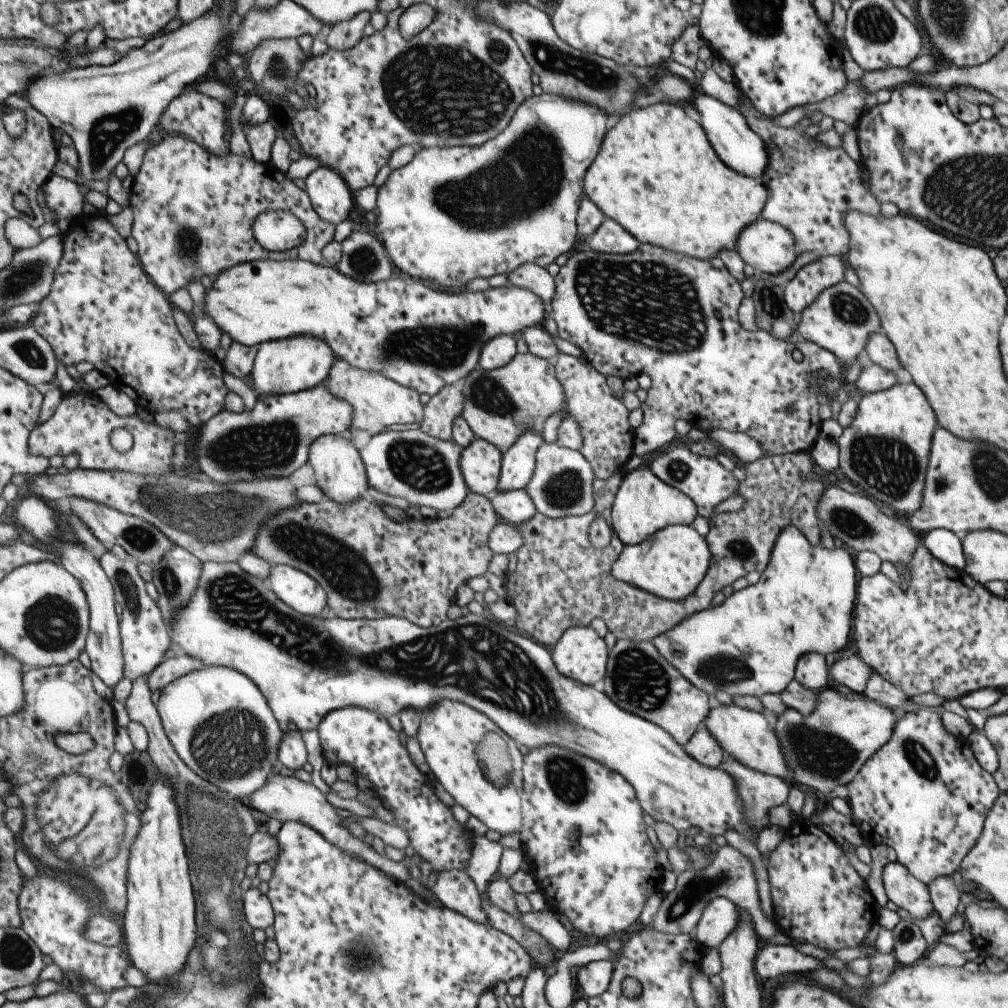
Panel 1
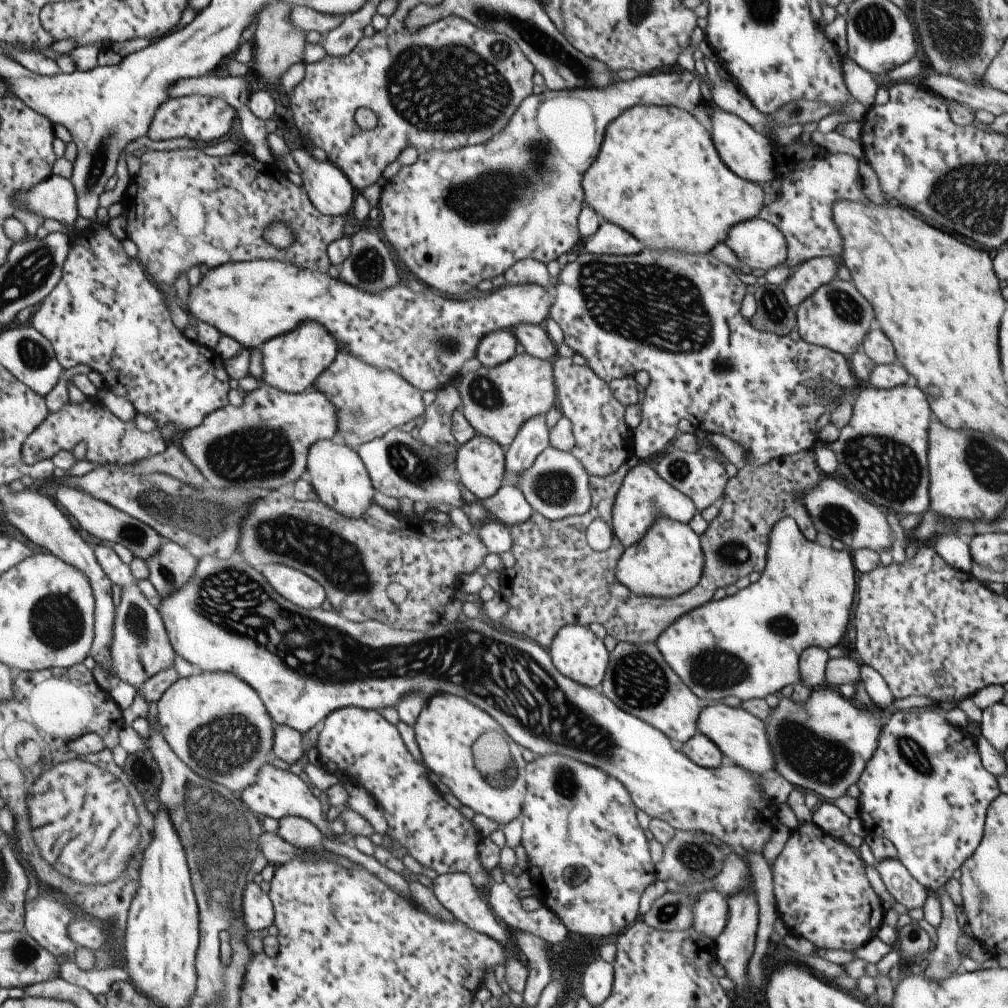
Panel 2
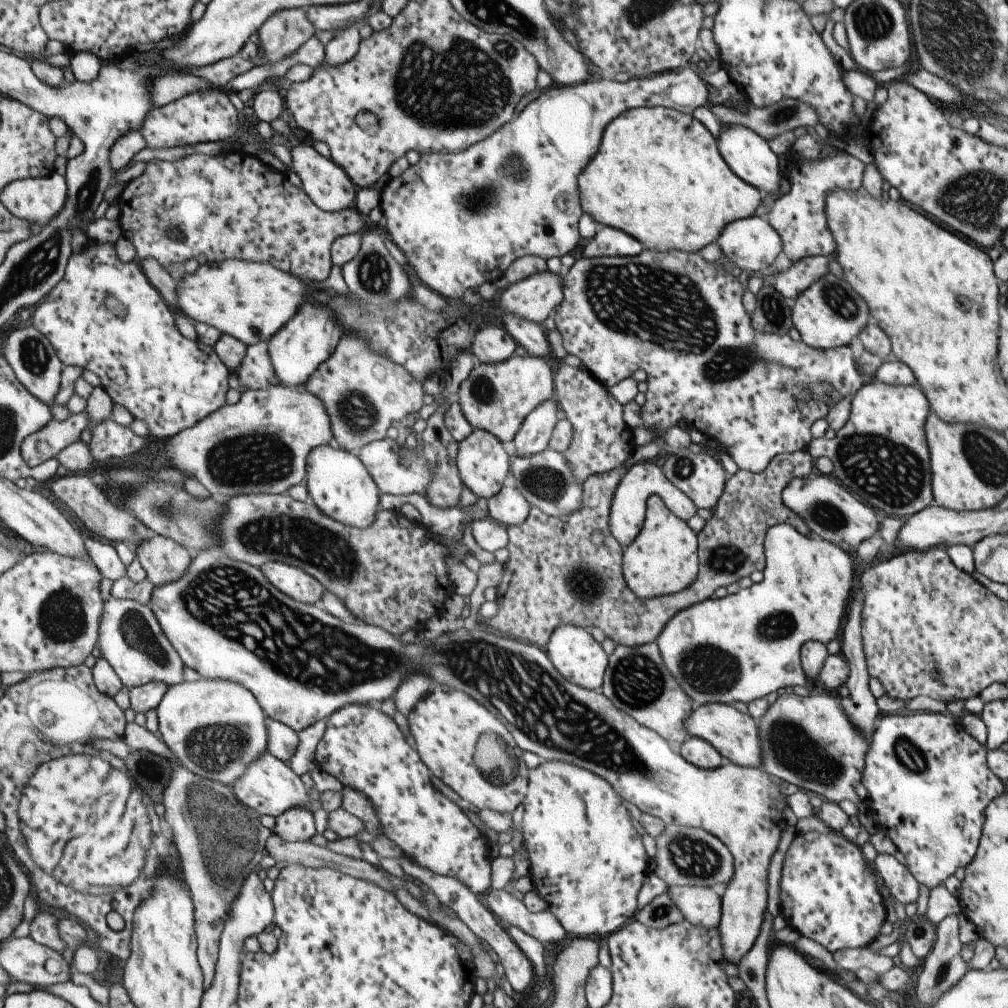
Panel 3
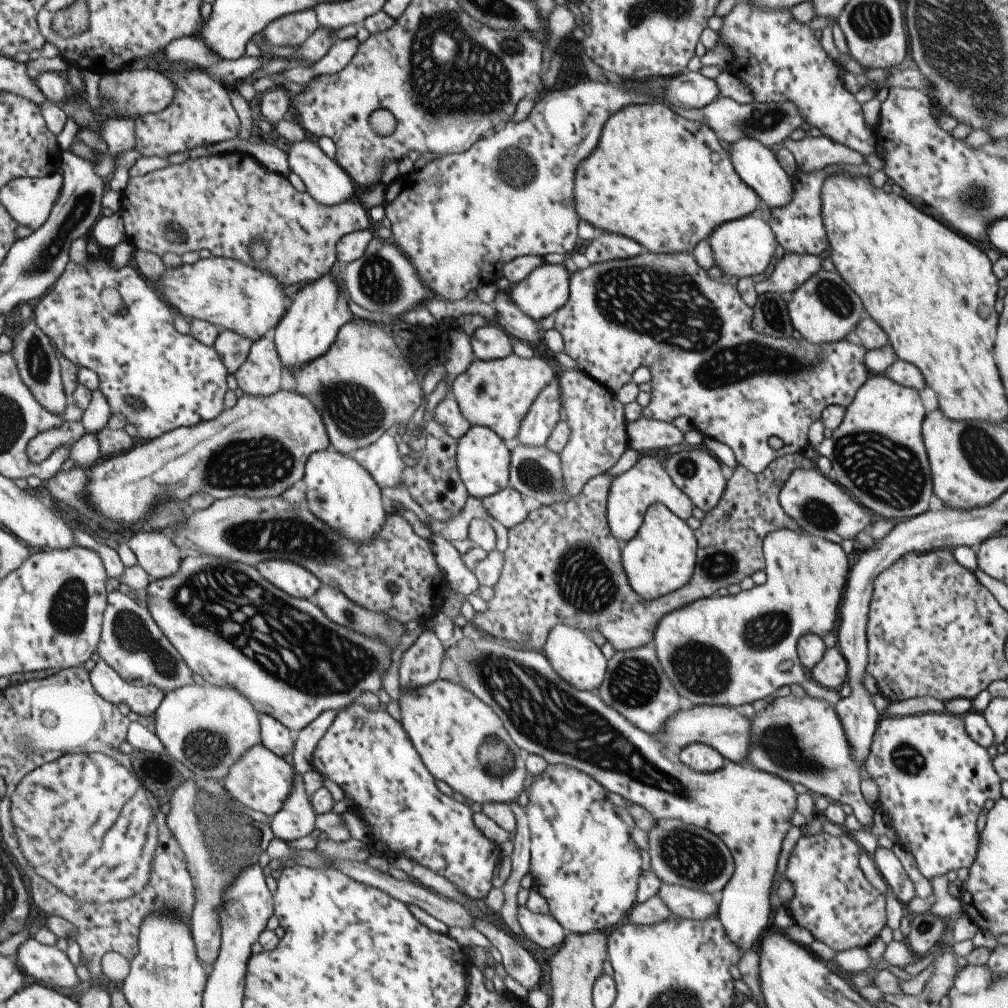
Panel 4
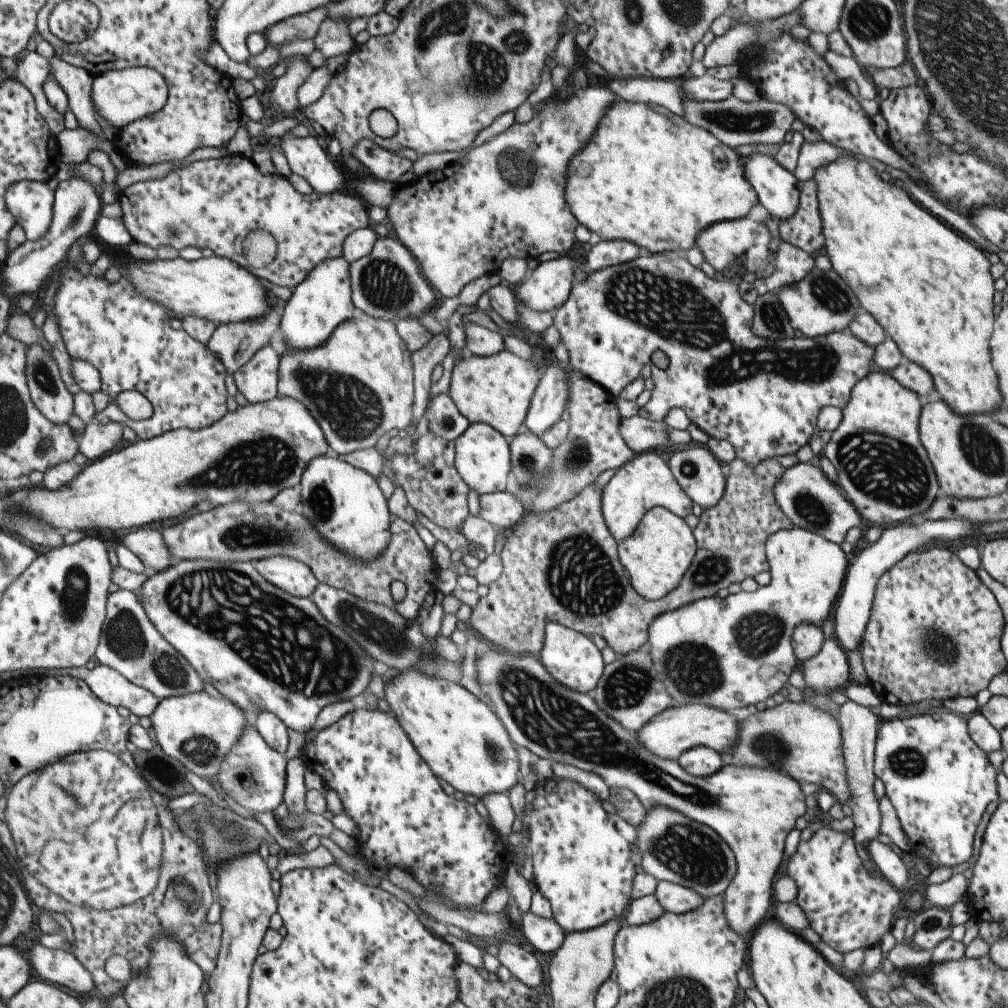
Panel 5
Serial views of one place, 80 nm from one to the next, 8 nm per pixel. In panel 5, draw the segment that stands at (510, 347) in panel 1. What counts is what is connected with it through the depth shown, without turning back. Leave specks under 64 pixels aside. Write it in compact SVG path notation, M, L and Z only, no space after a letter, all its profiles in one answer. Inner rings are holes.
M463 324L464 346L469 355L486 357L503 351L503 336L478 324Z

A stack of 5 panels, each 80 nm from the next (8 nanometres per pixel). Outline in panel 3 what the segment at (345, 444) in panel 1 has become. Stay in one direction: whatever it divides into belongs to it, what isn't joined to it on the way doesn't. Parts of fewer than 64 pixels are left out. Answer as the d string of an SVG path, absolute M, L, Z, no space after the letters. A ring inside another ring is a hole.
M328 444L312 448L306 458L305 476L309 498L319 512L351 528L364 529L373 524L381 494L355 454Z

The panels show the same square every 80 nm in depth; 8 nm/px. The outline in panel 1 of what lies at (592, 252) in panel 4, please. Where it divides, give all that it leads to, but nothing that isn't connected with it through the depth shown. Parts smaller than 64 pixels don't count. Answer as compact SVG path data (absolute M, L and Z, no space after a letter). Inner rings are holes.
M606 218L589 238L589 248L594 252L633 252L637 250L637 240L629 236L617 222Z

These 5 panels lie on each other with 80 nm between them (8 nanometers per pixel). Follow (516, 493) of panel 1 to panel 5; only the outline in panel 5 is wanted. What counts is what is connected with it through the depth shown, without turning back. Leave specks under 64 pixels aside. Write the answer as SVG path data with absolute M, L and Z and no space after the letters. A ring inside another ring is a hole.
M504 491L483 493L478 498L478 516L492 524L497 530L515 526L523 508L520 502L511 494Z

